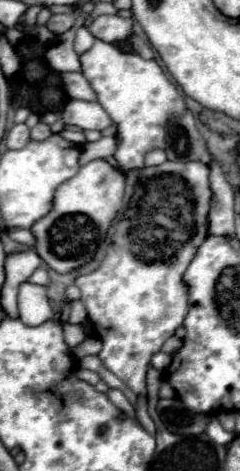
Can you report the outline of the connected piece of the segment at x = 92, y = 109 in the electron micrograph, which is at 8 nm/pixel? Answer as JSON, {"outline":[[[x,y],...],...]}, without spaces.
{"outline":[[[68,101],[68,105],[64,107],[64,113],[60,117],[60,121],[54,125],[52,131],[60,131],[60,127],[66,125],[76,125],[80,129],[108,129],[112,127],[112,119],[108,117],[108,113],[102,109],[100,103],[88,103],[88,101]]]}

